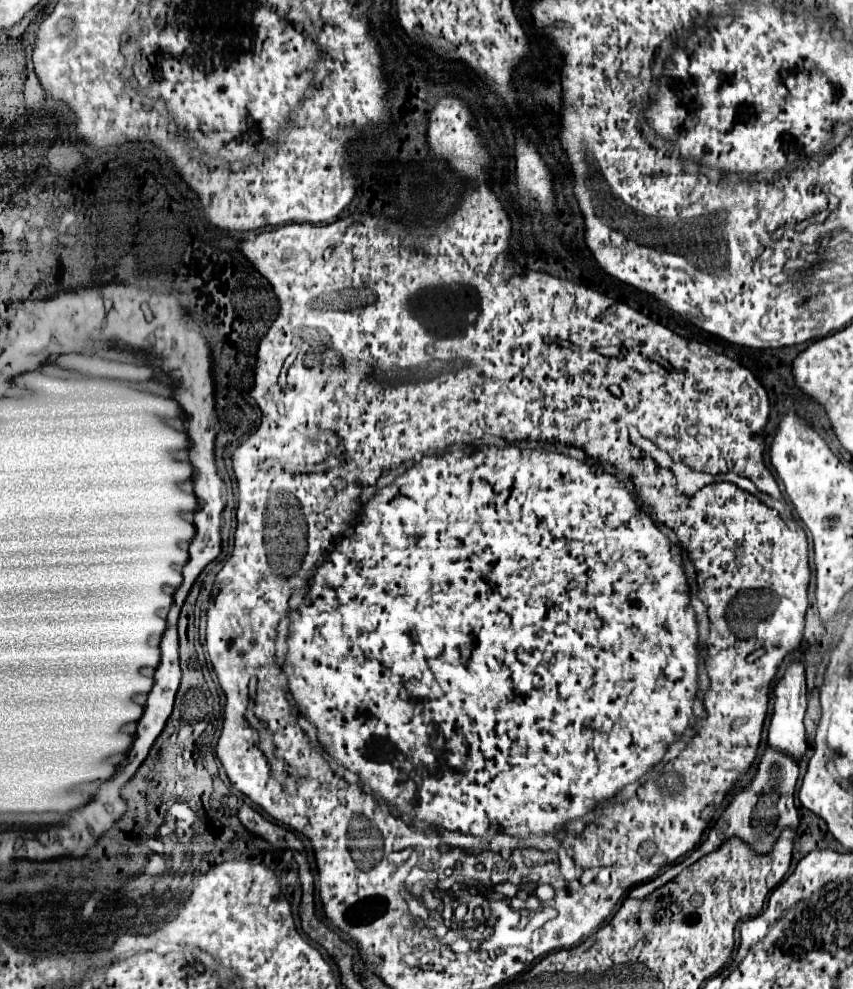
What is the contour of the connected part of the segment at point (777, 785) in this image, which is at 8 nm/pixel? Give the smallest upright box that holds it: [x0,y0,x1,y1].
[630,748,800,898]

